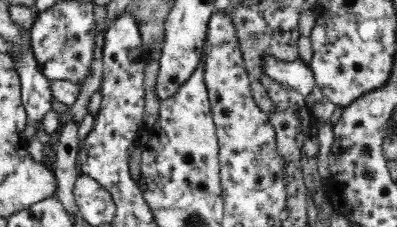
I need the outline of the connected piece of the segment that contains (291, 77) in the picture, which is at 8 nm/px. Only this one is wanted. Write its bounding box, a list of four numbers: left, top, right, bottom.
[260,51,315,97]

